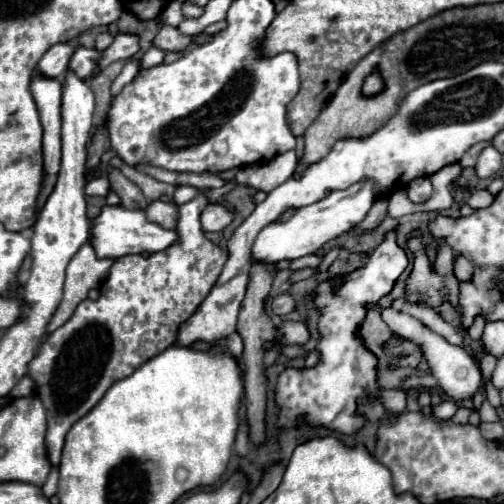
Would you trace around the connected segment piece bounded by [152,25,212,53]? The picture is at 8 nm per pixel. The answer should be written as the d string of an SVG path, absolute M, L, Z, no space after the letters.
M164 25L164 27L158 31L158 35L154 37L152 45L158 47L158 49L162 49L164 53L170 53L170 51L184 51L184 49L186 49L188 45L192 45L192 43L204 45L204 43L208 43L210 39L212 39L212 35L208 37L206 33L200 33L200 35L190 37L190 35L182 35L178 27Z

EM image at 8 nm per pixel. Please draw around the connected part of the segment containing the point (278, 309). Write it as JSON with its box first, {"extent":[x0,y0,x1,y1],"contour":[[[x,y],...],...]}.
{"extent":[270,293,296,315],"contour":[[[284,293],[284,295],[278,295],[276,299],[272,299],[270,307],[272,307],[272,313],[276,313],[276,315],[288,315],[290,311],[294,311],[296,301],[290,293]]]}

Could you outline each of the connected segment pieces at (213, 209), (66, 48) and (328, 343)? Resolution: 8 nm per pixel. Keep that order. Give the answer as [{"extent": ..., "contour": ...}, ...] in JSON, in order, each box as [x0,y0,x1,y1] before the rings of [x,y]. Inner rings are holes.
[{"extent":[200,203,232,231],"contour":[[[208,203],[204,213],[200,215],[202,231],[222,231],[232,221],[232,213],[216,203]]]},{"extent":[36,43,74,79],"contour":[[[58,43],[54,47],[50,47],[44,57],[38,61],[36,73],[46,77],[46,79],[62,79],[66,73],[66,65],[70,61],[70,55],[74,53],[74,45],[70,43]]]},{"extent":[276,231,408,433],"contour":[[[390,231],[382,245],[368,257],[366,265],[350,273],[338,293],[332,295],[332,283],[324,281],[318,287],[316,307],[320,309],[318,331],[322,335],[318,343],[320,363],[314,369],[286,369],[278,377],[276,403],[282,407],[278,425],[294,425],[298,413],[312,425],[324,425],[340,433],[356,433],[364,425],[364,417],[356,411],[356,401],[374,397],[378,399],[376,385],[376,357],[366,351],[358,339],[358,327],[366,315],[366,303],[376,303],[382,295],[390,293],[398,275],[408,267],[408,255],[394,243],[394,231]]]}]

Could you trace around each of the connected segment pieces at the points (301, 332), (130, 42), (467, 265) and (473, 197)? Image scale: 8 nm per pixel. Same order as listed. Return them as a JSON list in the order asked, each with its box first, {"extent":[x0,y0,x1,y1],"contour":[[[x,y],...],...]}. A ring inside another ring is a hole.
[{"extent":[280,321,310,345],"contour":[[[286,321],[280,327],[280,333],[282,333],[282,339],[286,345],[292,345],[292,343],[304,345],[310,339],[310,329],[302,321]]]},{"extent":[94,33,138,75],"contour":[[[124,33],[116,35],[114,43],[112,43],[108,49],[102,51],[100,61],[98,61],[96,69],[94,69],[94,75],[98,75],[104,67],[108,67],[108,65],[114,63],[114,61],[132,57],[136,51],[138,51],[138,37],[134,37],[134,35],[124,35]]]},{"extent":[454,255,474,281],"contour":[[[458,255],[456,263],[454,263],[454,275],[458,281],[472,281],[472,277],[474,277],[472,261],[468,261],[464,255]]]},{"extent":[468,189,494,209],"contour":[[[474,189],[472,193],[470,193],[470,197],[468,197],[468,205],[470,207],[474,207],[474,209],[478,209],[478,205],[490,205],[494,201],[494,195],[490,195],[486,189]]]}]

